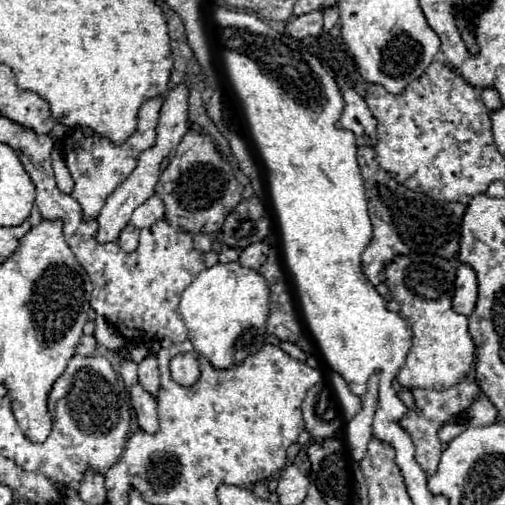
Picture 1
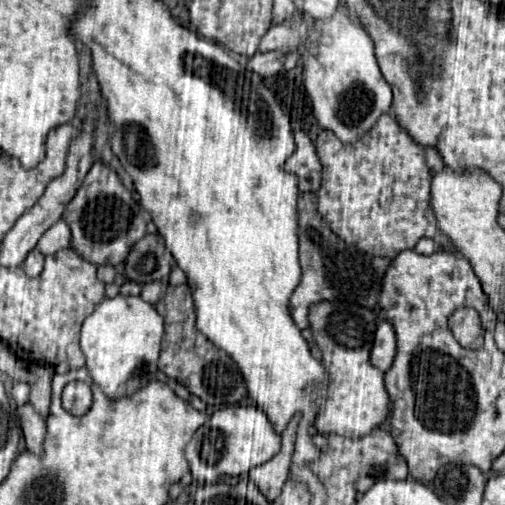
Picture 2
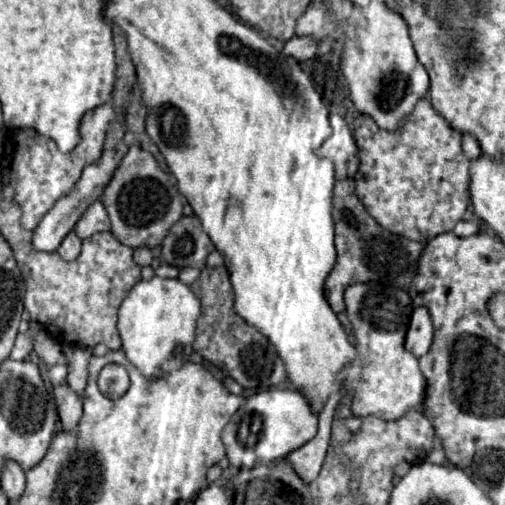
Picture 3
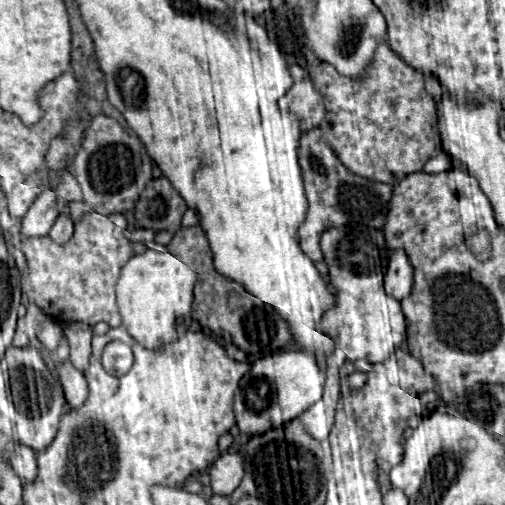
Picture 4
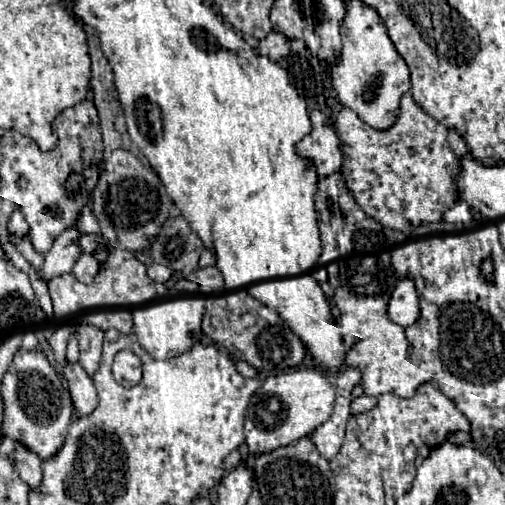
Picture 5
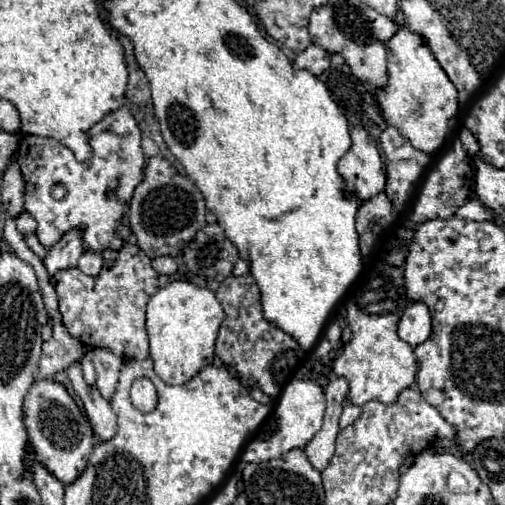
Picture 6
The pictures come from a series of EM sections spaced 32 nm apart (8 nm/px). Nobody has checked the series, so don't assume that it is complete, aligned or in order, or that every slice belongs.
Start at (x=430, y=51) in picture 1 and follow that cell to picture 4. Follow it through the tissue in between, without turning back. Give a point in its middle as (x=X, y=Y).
(x=343, y=27)

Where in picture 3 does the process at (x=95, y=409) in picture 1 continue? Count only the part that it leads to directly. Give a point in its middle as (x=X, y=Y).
(x=19, y=422)

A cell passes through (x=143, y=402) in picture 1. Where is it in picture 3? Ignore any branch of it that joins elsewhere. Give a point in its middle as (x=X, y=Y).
(x=69, y=404)

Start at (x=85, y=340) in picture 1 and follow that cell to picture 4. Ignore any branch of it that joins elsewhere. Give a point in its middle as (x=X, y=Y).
(x=28, y=328)

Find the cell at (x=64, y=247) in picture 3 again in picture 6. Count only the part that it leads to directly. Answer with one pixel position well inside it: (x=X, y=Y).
(x=90, y=263)

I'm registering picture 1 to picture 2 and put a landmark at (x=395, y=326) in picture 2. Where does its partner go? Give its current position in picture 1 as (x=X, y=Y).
(x=475, y=271)

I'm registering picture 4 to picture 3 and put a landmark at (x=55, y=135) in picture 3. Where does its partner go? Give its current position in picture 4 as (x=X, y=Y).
(x=18, y=110)

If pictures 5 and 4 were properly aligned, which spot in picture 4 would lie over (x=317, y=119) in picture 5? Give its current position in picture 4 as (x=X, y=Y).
(x=296, y=76)

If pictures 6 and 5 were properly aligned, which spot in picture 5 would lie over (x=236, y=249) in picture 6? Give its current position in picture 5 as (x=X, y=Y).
(x=200, y=241)

